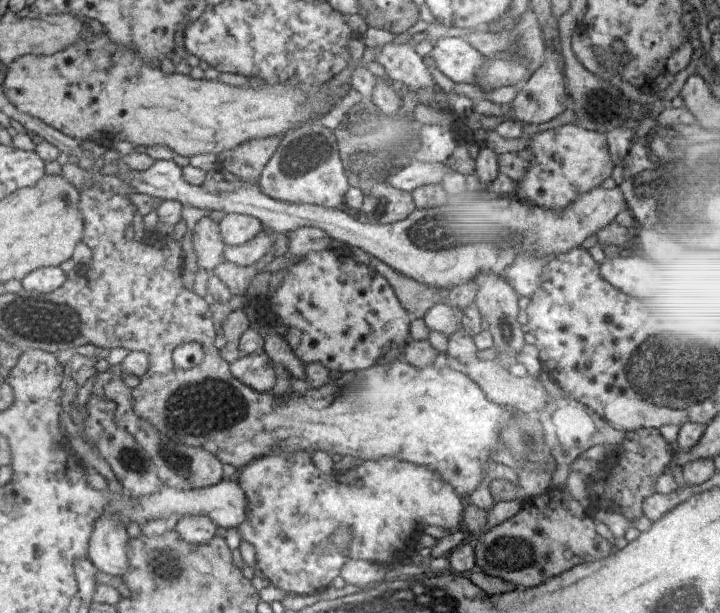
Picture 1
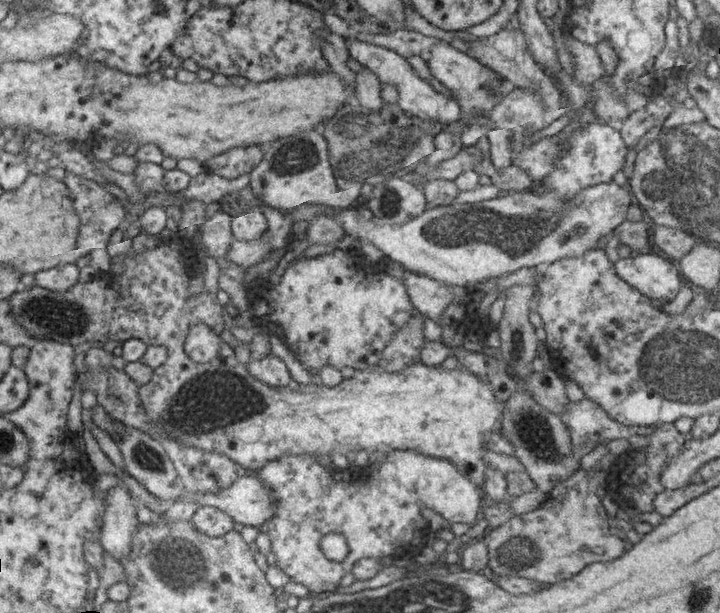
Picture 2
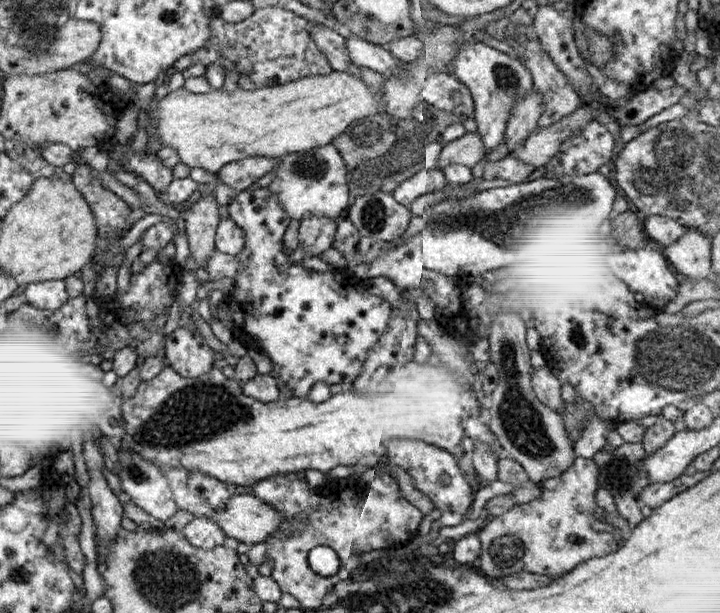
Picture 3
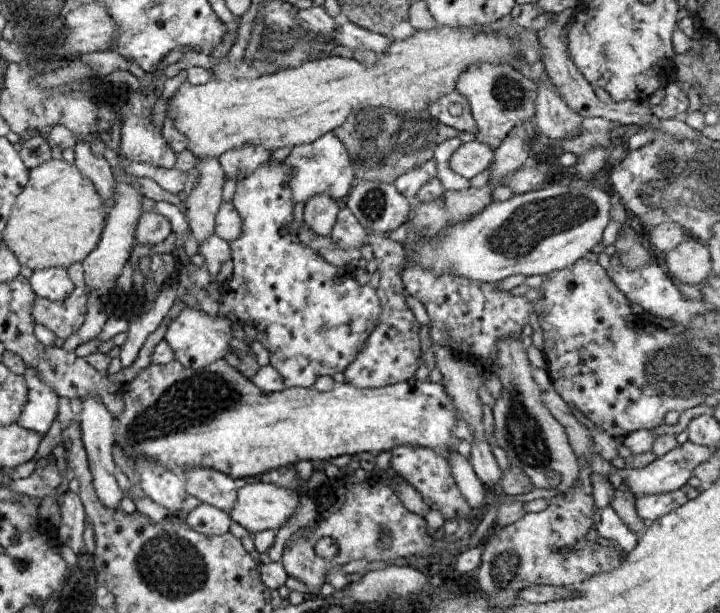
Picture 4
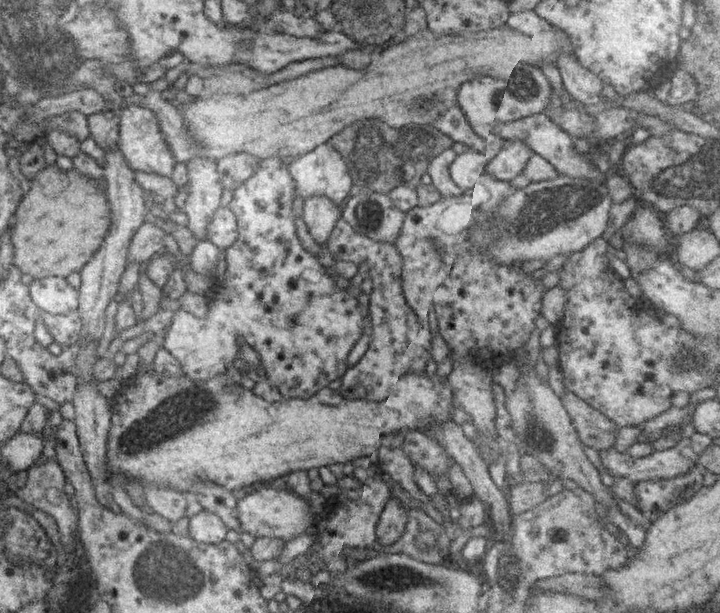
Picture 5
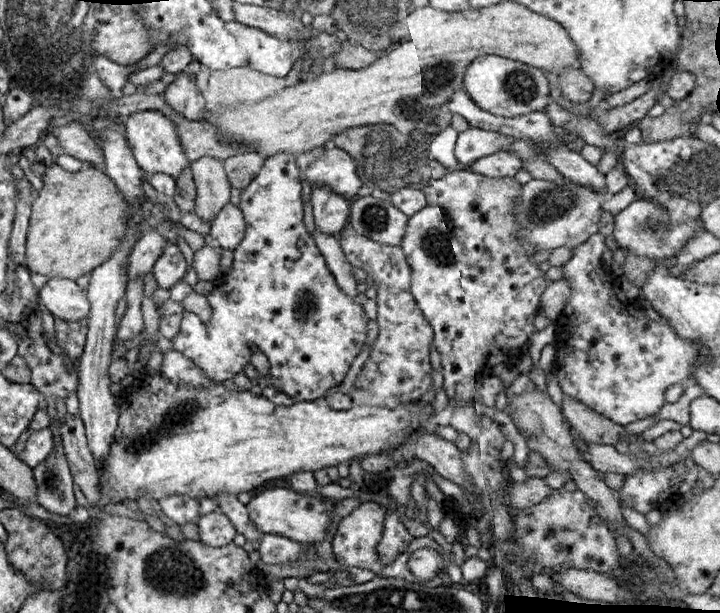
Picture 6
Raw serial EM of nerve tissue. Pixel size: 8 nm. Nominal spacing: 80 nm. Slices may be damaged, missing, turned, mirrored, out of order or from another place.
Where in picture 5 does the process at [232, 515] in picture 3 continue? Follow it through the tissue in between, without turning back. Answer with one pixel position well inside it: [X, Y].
[276, 512]

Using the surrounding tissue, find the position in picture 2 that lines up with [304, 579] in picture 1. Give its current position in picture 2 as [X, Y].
[316, 576]

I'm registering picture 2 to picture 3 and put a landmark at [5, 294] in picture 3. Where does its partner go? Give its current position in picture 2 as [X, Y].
[18, 280]

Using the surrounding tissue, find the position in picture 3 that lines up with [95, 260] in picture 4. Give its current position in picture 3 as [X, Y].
[94, 271]

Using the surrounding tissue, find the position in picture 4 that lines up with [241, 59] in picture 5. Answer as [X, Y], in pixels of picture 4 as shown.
[245, 49]

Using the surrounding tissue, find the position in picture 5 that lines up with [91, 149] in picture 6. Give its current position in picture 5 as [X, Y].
[85, 146]

